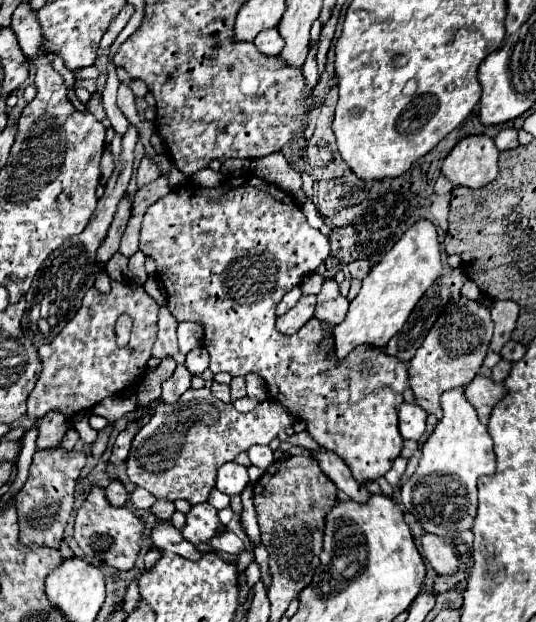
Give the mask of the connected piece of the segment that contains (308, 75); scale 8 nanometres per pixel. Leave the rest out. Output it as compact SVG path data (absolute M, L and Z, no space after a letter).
M313 46L309 50L309 58L307 58L307 66L303 68L303 76L305 76L305 84L307 84L307 90L313 90L319 82L319 70L317 70L317 62L315 62L315 52L317 52L317 46Z

